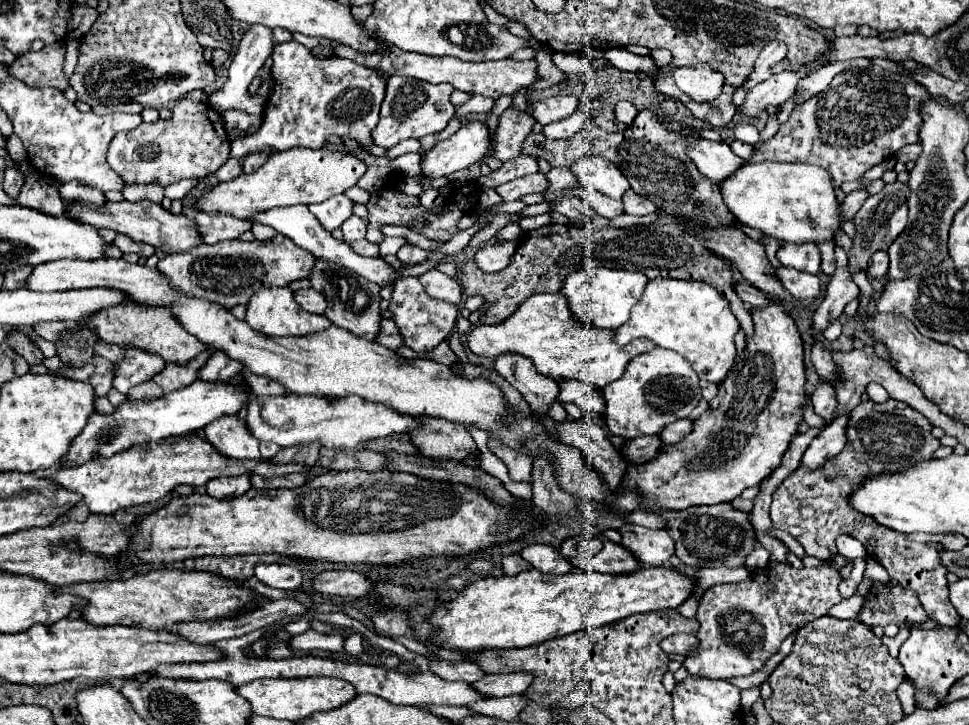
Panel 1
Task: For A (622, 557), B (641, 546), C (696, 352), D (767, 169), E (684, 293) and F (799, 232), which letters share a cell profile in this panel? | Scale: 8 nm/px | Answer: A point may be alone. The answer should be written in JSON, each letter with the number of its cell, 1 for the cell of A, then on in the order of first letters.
{"A":1,"B":2,"C":3,"D":4,"E":3,"F":4}

